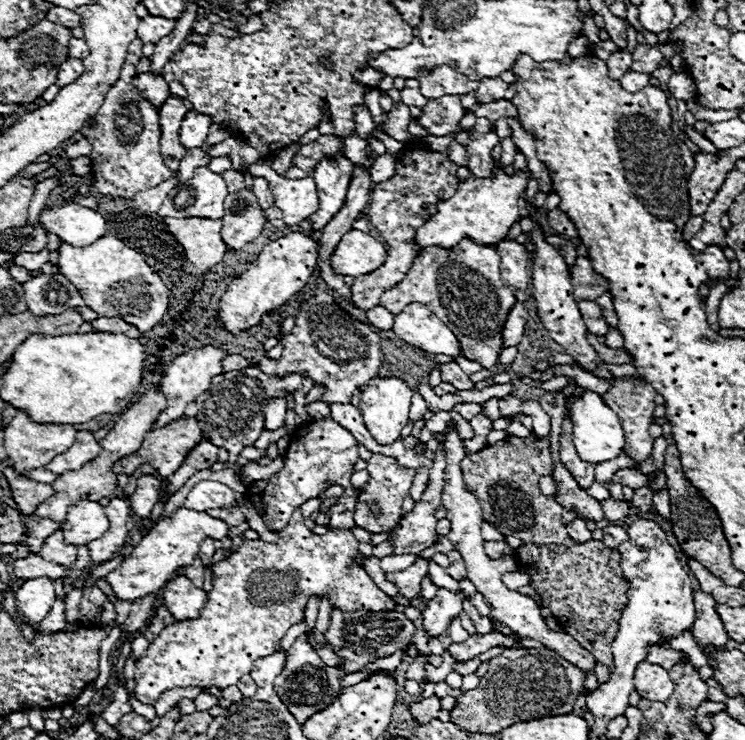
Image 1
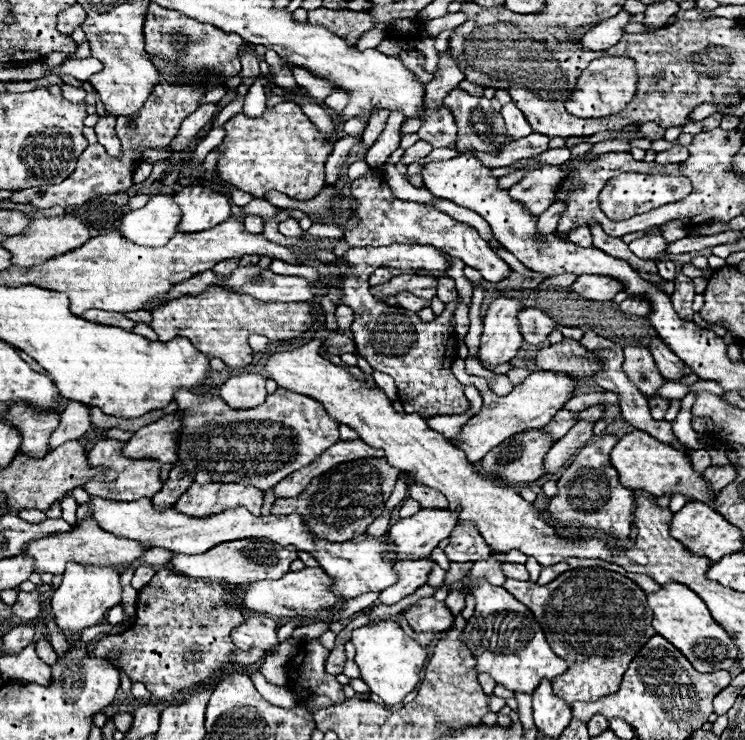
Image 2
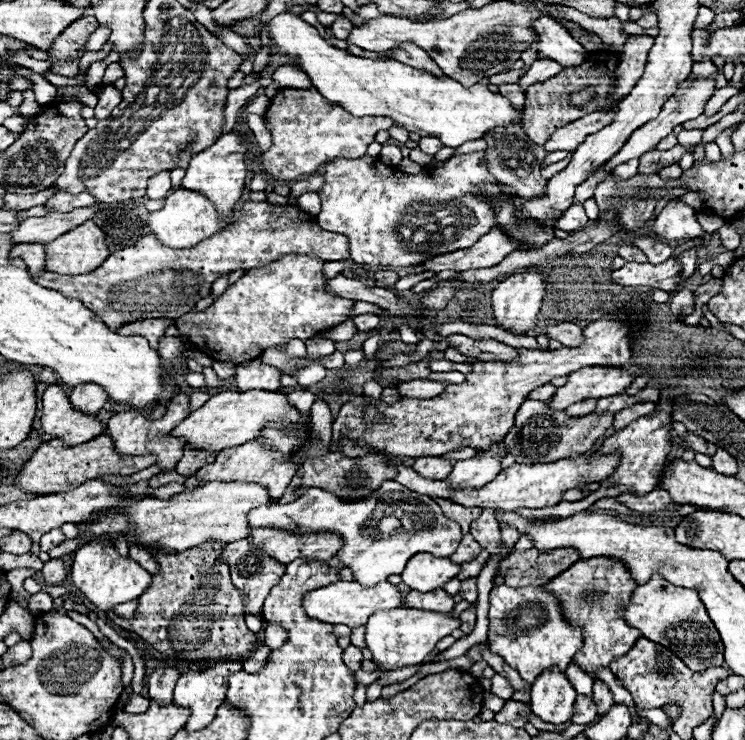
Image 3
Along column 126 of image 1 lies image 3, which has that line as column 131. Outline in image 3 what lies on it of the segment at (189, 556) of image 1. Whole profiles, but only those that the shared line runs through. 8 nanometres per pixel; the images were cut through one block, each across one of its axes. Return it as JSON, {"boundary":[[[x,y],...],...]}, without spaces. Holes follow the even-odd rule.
{"boundary":[[[108,536],[94,538],[94,540],[86,542],[84,546],[80,546],[74,552],[74,562],[72,562],[70,572],[72,572],[74,586],[78,586],[80,592],[94,606],[98,606],[100,612],[108,612],[116,604],[124,604],[124,602],[140,598],[142,592],[148,590],[148,584],[152,584],[152,574],[148,570],[144,570],[132,558],[120,556]]]}

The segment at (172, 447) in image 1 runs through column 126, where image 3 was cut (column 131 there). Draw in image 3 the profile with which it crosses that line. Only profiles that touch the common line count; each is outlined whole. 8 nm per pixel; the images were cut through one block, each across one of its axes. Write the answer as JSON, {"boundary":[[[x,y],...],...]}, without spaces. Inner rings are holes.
{"boundary":[[[102,434],[96,436],[90,442],[76,444],[76,446],[64,446],[62,440],[50,440],[42,444],[36,454],[26,462],[26,466],[16,476],[14,486],[20,486],[28,492],[62,492],[64,488],[72,484],[84,484],[86,480],[100,478],[102,474],[112,476],[130,476],[134,472],[140,472],[156,462],[156,456],[124,456],[114,450],[114,442],[110,436]]]}

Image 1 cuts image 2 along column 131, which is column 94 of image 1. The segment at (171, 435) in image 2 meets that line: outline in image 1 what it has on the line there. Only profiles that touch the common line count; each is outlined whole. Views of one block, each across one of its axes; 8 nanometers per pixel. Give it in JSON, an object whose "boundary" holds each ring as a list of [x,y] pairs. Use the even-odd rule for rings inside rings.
{"boundary":[[[82,430],[76,434],[76,442],[72,444],[72,448],[68,448],[64,456],[56,456],[56,460],[52,460],[52,464],[46,464],[44,468],[54,474],[64,474],[68,470],[80,470],[86,462],[90,462],[98,454],[100,454],[98,440],[92,436],[92,432]]]}

